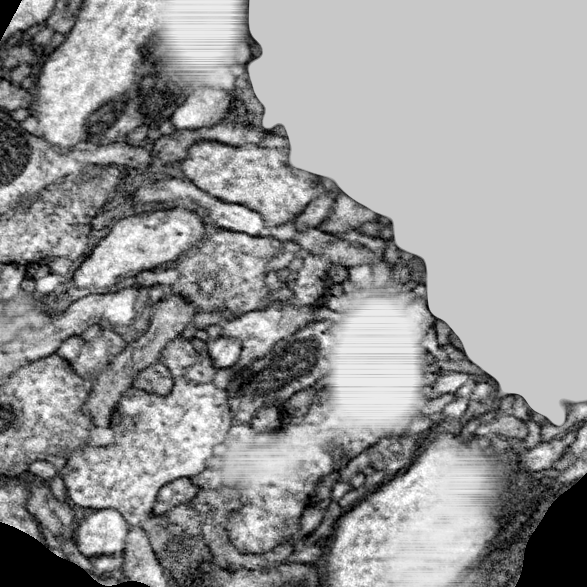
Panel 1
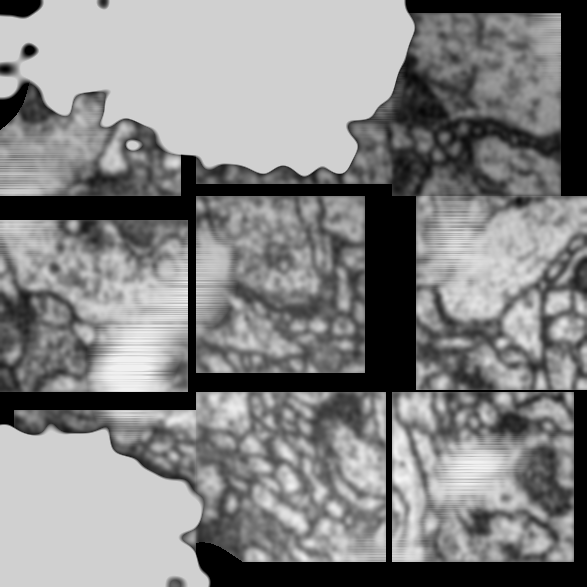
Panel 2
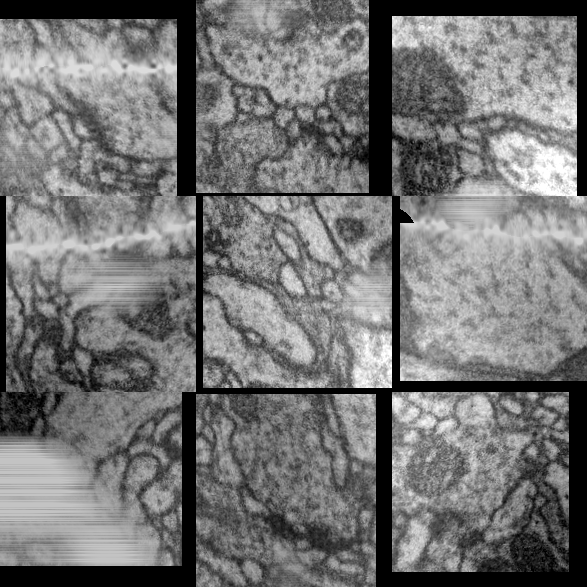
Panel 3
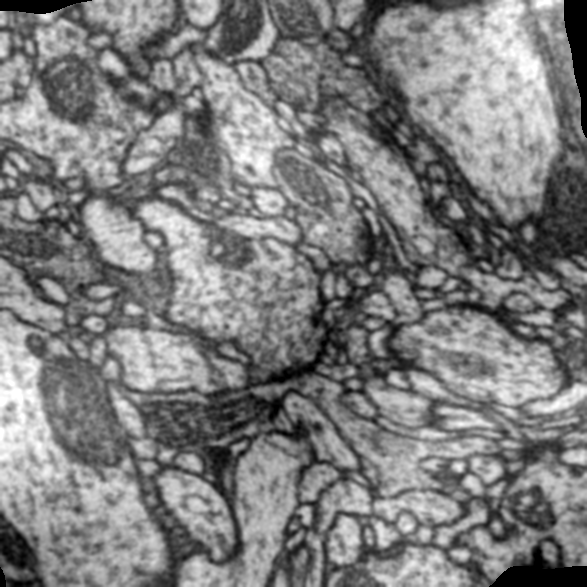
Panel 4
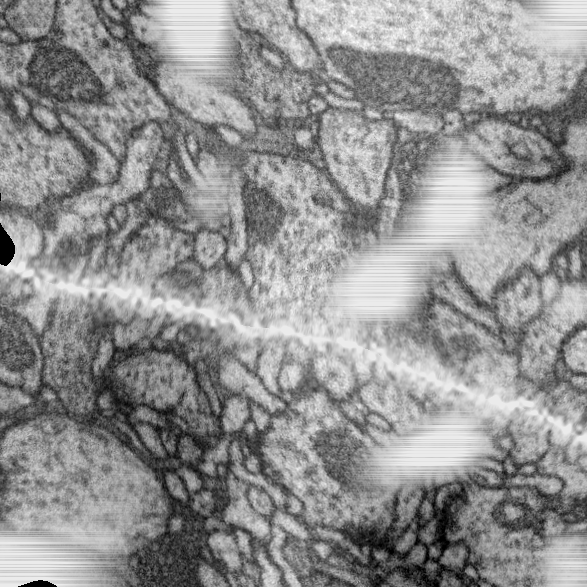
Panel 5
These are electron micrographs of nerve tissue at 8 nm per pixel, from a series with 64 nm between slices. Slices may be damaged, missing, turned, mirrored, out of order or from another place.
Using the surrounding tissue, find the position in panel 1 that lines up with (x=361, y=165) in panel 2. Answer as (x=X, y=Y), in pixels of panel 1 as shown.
(x=222, y=178)

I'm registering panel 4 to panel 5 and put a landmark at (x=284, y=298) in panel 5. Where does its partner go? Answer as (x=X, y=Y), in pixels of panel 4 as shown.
(x=307, y=289)

